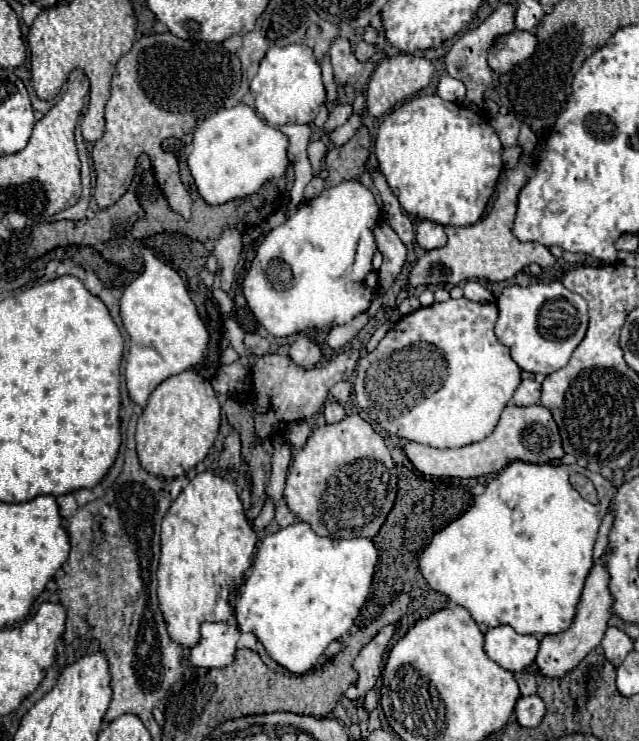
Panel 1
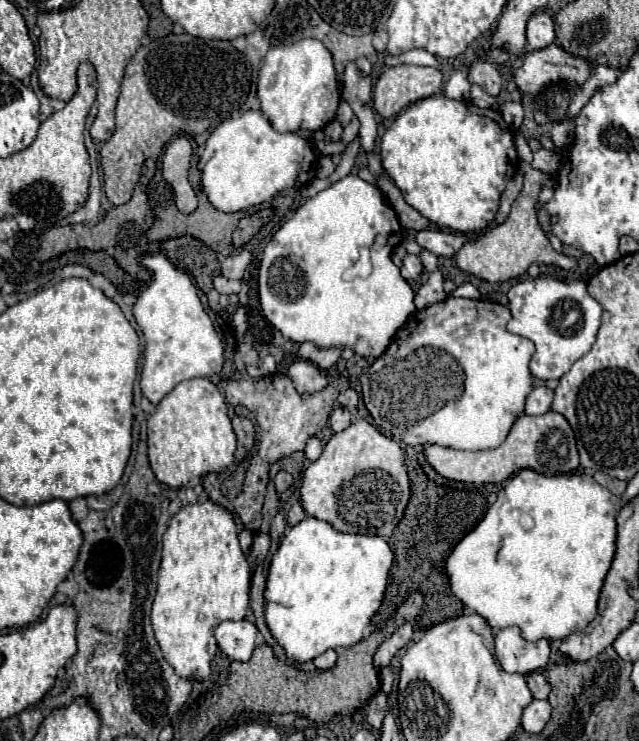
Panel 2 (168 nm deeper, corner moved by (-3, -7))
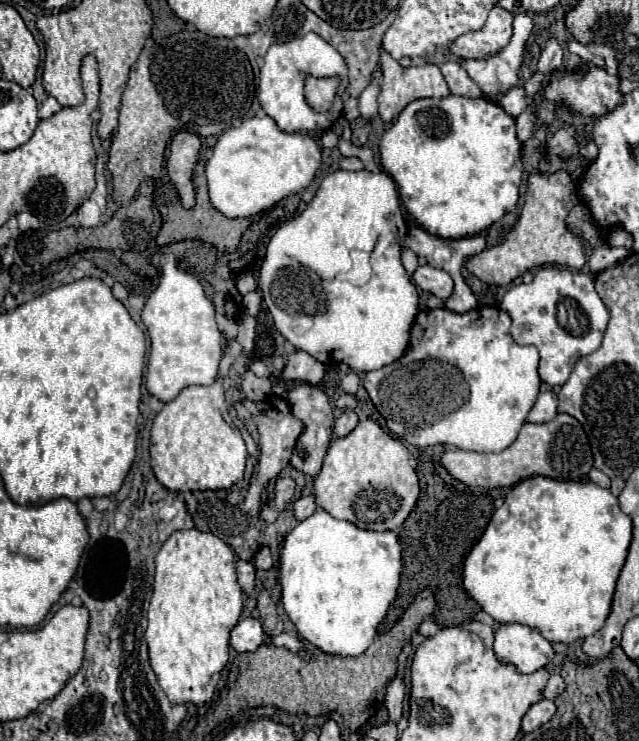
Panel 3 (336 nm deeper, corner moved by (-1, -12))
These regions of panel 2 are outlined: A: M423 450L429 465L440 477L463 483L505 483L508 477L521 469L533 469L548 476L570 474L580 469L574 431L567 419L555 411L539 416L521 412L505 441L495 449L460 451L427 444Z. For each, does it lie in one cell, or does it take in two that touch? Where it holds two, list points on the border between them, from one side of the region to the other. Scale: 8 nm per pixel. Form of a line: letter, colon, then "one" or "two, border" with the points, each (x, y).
A: one

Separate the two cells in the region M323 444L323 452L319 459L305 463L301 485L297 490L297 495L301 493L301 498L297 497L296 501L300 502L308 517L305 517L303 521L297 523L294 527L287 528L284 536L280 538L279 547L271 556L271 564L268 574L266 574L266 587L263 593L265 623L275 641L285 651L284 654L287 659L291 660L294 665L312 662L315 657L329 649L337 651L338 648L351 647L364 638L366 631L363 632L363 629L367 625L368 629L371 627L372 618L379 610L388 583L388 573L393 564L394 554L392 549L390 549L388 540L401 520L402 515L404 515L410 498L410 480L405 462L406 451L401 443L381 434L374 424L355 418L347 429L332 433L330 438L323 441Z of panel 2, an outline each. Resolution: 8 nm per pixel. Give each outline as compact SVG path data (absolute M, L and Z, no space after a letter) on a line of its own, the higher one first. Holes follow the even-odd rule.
M357 418L347 429L332 433L323 444L319 459L305 463L297 490L301 498L296 501L309 517L330 523L335 531L389 540L410 498L403 445L381 434L374 424Z
M305 517L303 521L294 525L294 527L287 528L284 532L284 536L280 538L280 543L277 550L272 553L271 564L269 566L269 572L266 574L266 587L263 593L264 598L264 618L265 623L271 635L275 638L278 645L281 645L284 654L288 660L296 664L306 664L312 662L315 657L325 653L329 649L338 650L338 648L347 648L359 643L359 641L364 638L366 631L363 629L371 627L372 618L379 610L379 606L383 601L383 596L386 591L386 586L388 583L388 573L393 564L394 554L392 549L390 549L390 544L388 540L382 539L379 536L369 536L369 535L350 535L348 533L342 533L335 531L330 523L325 523L325 521L320 521L320 519L315 519L315 517Z

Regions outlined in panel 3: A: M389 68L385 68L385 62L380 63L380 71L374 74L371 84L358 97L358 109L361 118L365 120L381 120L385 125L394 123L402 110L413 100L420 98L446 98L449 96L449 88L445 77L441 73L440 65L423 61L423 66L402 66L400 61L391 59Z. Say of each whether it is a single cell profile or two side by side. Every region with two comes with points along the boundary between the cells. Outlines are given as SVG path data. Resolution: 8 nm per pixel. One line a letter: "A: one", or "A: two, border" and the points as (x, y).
A: two, border (380, 71), (381, 77), (379, 79), (377, 95), (378, 117)

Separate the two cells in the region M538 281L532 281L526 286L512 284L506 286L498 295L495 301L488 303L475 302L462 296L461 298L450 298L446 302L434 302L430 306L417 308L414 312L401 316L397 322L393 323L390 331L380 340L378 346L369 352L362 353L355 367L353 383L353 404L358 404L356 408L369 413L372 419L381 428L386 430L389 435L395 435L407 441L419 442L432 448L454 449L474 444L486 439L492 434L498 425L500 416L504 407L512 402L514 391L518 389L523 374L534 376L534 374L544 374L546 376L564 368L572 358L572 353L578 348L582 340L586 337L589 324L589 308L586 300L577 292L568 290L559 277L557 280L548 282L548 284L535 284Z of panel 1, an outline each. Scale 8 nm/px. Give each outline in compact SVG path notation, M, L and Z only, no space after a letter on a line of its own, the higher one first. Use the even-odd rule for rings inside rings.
M559 277L548 284L535 284L536 282L538 281L532 281L526 286L512 284L502 290L498 298L495 299L499 316L494 330L498 341L510 348L512 360L516 361L524 374L534 376L534 374L541 373L548 376L568 364L572 353L586 337L589 308L586 300L577 292L568 290Z
M462 296L461 298L450 298L446 302L434 302L430 306L417 308L414 312L401 316L397 322L393 323L390 331L380 340L378 346L369 352L362 353L355 367L353 383L353 404L358 404L356 408L369 413L372 419L381 428L386 430L389 435L395 435L407 441L419 442L432 448L438 449L454 449L474 444L486 439L492 434L498 425L500 416L504 411L504 407L512 402L514 391L518 389L518 385L523 377L523 370L512 360L510 348L498 341L495 336L495 323L499 316L499 309L495 301L488 303L475 302L469 298Z

